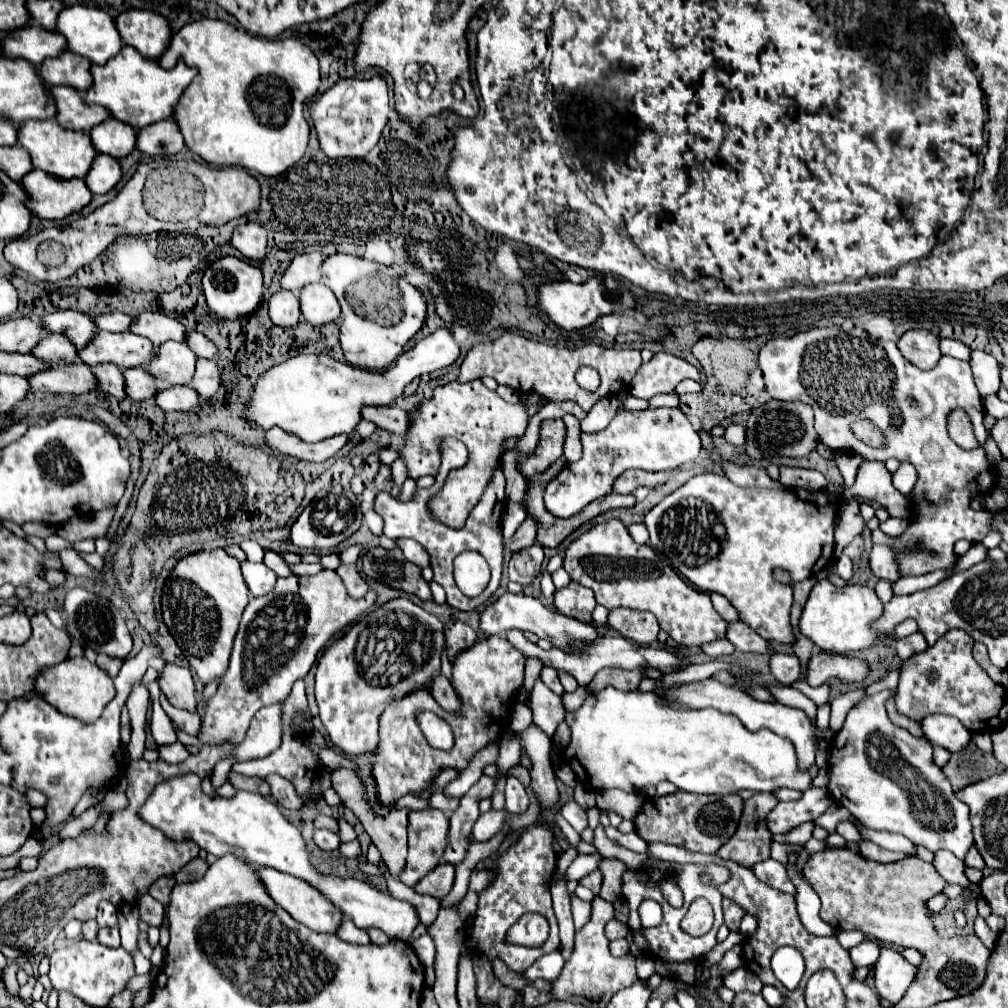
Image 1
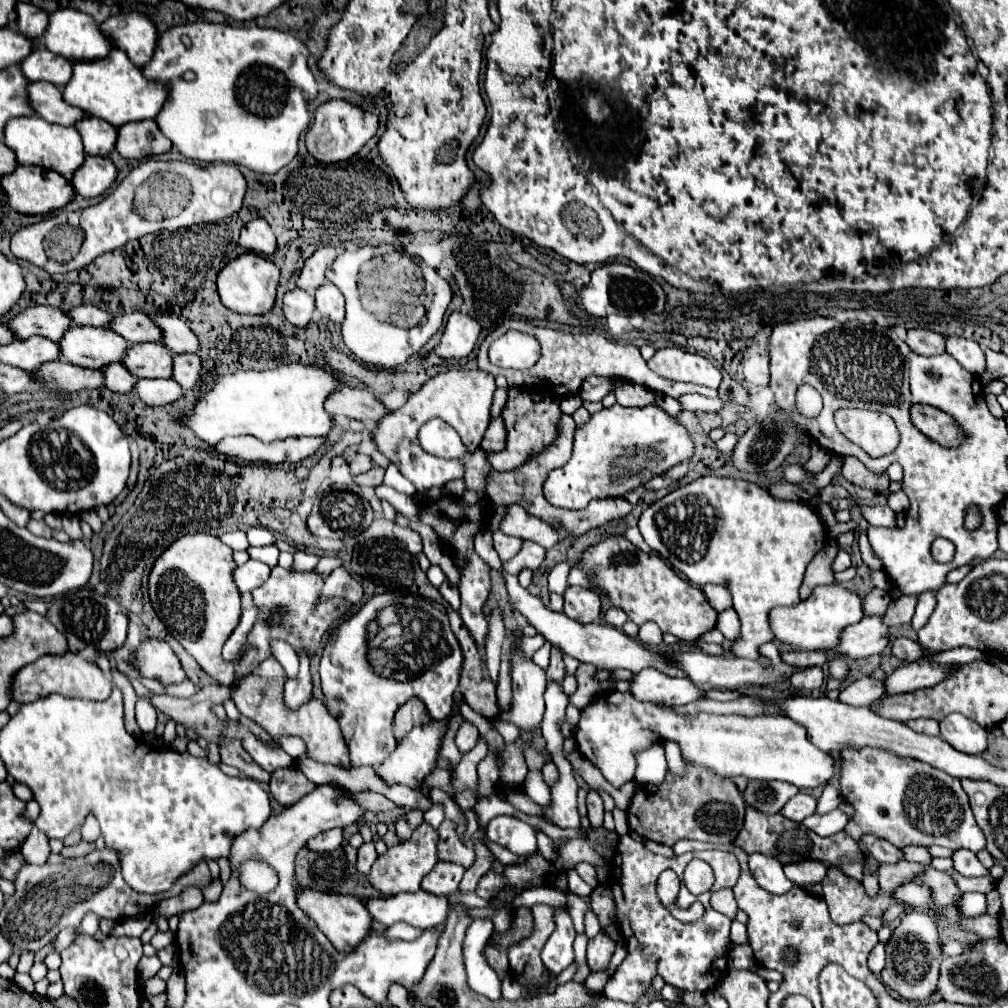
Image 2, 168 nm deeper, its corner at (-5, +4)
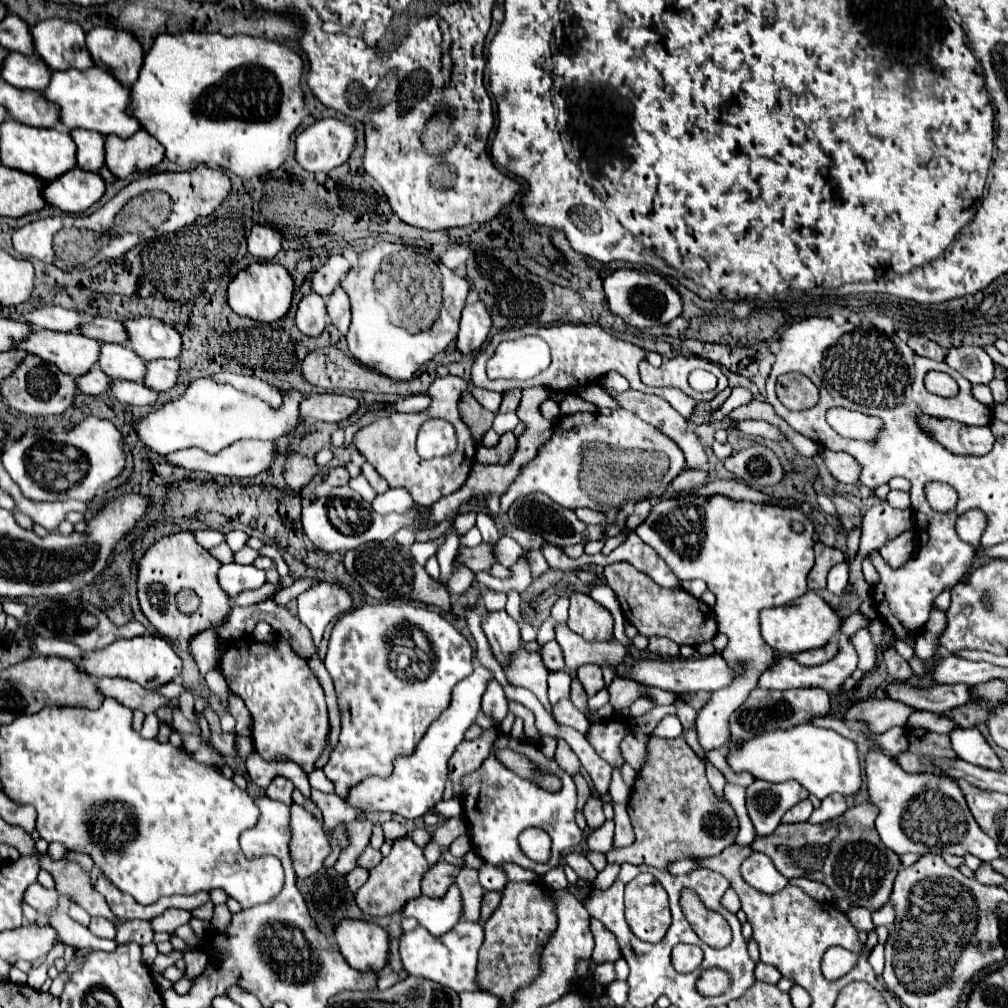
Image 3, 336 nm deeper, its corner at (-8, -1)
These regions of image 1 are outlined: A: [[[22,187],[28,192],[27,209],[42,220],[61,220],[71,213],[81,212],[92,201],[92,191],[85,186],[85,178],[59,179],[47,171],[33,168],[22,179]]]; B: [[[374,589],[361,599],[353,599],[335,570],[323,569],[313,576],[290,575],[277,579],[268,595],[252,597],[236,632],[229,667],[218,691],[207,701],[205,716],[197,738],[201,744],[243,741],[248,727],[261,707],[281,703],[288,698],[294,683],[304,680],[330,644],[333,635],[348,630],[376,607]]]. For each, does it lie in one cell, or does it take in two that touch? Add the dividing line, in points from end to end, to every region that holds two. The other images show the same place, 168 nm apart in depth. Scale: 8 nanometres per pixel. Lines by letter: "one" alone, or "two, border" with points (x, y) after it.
A: one
B: one

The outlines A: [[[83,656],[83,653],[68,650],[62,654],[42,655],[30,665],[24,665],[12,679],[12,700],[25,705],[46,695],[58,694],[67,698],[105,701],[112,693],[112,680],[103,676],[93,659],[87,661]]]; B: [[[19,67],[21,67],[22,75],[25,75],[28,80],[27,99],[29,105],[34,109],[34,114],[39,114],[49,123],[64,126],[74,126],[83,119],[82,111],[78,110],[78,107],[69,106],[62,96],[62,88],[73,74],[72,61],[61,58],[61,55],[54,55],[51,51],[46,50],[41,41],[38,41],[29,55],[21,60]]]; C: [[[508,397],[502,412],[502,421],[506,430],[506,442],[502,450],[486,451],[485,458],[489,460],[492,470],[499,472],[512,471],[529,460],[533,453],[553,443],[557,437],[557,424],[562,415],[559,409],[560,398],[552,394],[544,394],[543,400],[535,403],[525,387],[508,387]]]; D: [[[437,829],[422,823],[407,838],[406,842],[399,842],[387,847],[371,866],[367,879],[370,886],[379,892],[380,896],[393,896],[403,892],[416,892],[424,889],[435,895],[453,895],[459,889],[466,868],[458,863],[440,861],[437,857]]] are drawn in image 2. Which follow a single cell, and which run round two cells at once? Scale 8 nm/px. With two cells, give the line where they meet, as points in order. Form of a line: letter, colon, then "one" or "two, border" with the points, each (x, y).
A: one
B: two, border (28, 82), (42, 80), (53, 82), (61, 88)
C: one
D: two, border (439, 859), (421, 880), (420, 888)

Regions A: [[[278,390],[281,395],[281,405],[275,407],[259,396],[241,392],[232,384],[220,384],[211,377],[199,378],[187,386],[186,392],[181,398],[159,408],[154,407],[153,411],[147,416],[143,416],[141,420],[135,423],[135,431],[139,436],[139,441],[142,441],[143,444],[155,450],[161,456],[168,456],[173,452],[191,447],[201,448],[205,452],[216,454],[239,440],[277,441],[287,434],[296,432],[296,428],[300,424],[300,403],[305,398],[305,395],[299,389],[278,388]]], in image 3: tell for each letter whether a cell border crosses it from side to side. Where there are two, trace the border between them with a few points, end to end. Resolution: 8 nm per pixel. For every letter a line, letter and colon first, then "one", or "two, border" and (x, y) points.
A: one

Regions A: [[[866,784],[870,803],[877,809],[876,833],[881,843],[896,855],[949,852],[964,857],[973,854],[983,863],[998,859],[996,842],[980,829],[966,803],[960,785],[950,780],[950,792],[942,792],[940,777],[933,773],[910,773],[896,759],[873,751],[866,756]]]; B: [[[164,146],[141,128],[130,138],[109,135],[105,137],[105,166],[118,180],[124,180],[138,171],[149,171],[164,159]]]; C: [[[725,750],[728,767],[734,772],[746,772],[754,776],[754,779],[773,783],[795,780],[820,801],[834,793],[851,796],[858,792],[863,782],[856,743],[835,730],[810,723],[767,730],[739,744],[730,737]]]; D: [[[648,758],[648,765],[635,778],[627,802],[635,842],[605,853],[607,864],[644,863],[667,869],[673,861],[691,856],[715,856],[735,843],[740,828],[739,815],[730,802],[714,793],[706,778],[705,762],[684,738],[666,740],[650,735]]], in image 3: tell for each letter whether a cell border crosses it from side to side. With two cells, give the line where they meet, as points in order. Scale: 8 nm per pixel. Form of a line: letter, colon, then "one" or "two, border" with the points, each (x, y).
A: one
B: one
C: one
D: one

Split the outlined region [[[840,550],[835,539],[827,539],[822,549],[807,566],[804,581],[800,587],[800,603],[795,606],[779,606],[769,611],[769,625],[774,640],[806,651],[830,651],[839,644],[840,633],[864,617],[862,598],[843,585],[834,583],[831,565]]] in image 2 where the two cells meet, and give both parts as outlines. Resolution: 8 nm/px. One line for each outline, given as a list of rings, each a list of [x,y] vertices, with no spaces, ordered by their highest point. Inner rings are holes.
[[[829,538],[822,549],[816,553],[805,571],[804,581],[800,587],[800,600],[808,598],[814,587],[834,583],[831,565],[839,550],[840,546],[836,540]]]
[[[830,583],[814,587],[805,600],[795,606],[779,606],[769,611],[769,625],[774,640],[806,651],[830,651],[839,644],[840,633],[845,627],[863,619],[862,598],[843,585]]]

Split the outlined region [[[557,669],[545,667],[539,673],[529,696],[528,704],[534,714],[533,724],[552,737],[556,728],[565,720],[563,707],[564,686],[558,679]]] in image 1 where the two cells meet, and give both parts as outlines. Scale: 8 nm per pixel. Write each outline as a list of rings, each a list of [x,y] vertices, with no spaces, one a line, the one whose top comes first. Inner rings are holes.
[[[545,667],[542,669],[542,672],[539,673],[540,678],[542,678],[543,683],[545,686],[551,689],[556,695],[564,695],[564,686],[559,681],[557,669],[552,667]]]
[[[537,676],[528,704],[534,714],[533,724],[550,738],[554,735],[560,722],[565,720],[562,700],[561,695],[556,695],[548,686],[545,686],[542,678]]]

